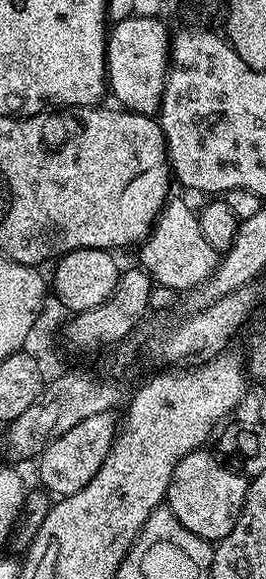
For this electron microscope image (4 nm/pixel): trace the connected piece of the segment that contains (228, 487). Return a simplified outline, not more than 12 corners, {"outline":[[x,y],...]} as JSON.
{"outline":[[208,450],[186,454],[166,507],[218,542],[234,530],[250,480]]}

